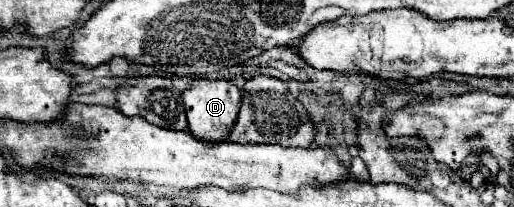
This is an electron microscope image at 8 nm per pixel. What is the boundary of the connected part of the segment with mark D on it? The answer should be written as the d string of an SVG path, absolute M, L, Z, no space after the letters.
M192 79L192 87L182 91L188 129L204 141L220 141L228 137L232 123L240 109L240 89L230 79Z

